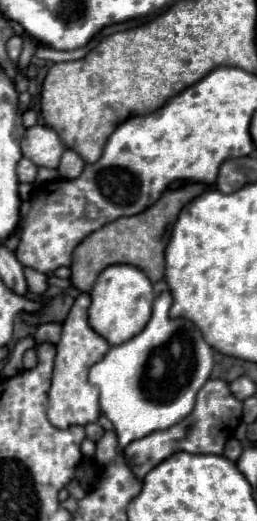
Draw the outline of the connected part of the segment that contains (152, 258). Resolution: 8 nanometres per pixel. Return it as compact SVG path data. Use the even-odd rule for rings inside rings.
M190 183L178 191L166 191L150 209L146 209L134 217L120 217L118 221L112 221L110 225L104 225L102 229L90 233L90 237L86 237L86 241L82 241L74 249L74 257L70 263L72 285L82 293L90 293L98 273L102 269L106 269L108 265L118 265L118 263L128 263L128 265L142 269L150 277L152 283L160 281L164 277L164 249L168 245L166 229L170 229L174 225L180 209L188 201L198 197L204 189L206 187L202 183Z

